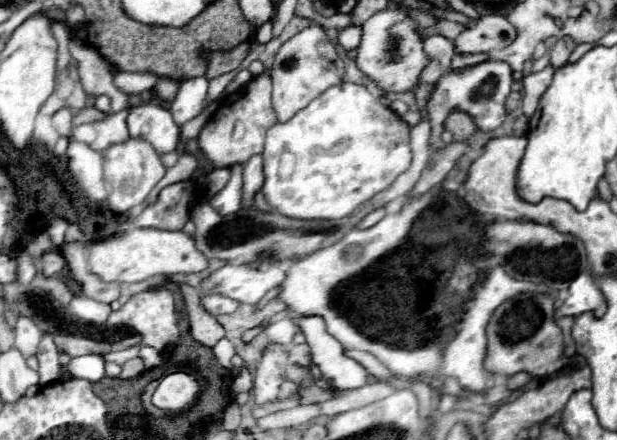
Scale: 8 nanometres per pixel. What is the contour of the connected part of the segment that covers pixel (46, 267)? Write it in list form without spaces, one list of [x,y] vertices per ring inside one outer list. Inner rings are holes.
[[[44,252],[44,254],[40,256],[42,274],[44,274],[46,278],[58,274],[58,272],[64,268],[64,264],[66,264],[66,260],[64,260],[60,254],[56,254],[56,252]]]

